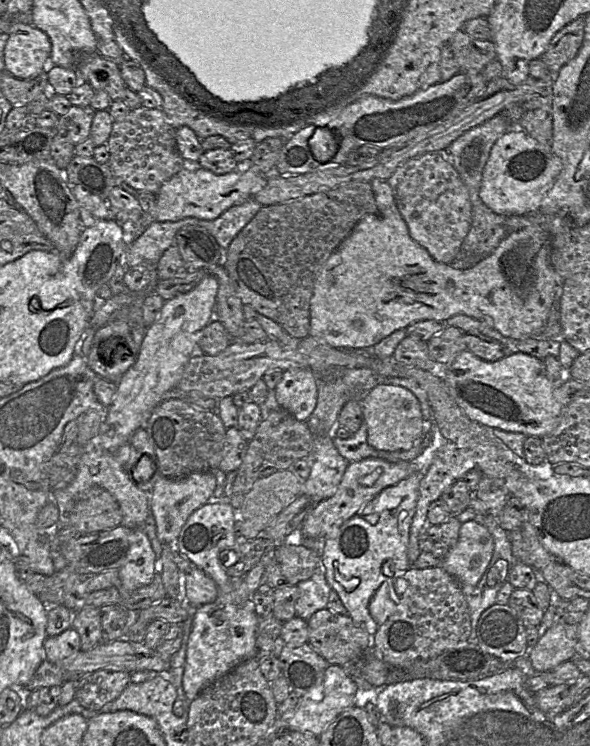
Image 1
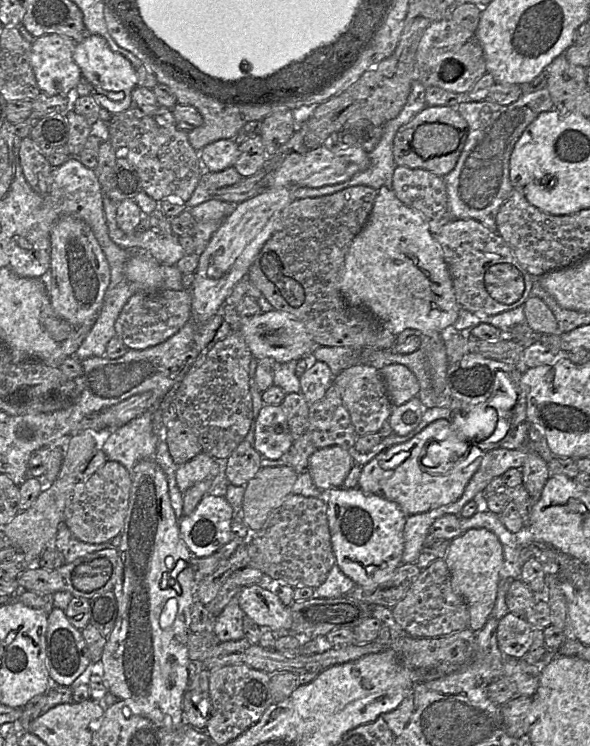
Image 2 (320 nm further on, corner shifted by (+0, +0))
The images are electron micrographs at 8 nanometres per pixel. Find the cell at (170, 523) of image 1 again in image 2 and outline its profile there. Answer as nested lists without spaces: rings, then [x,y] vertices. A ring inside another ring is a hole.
[[[203,452],[179,465],[176,471],[176,483],[182,493],[207,478],[226,479],[223,462]]]

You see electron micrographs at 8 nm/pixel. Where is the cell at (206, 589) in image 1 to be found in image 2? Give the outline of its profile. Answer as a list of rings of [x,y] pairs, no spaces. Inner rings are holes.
[[[266,583],[252,584],[238,592],[238,602],[246,616],[264,630],[271,630],[277,636],[290,632],[292,617],[289,607],[266,587]]]

